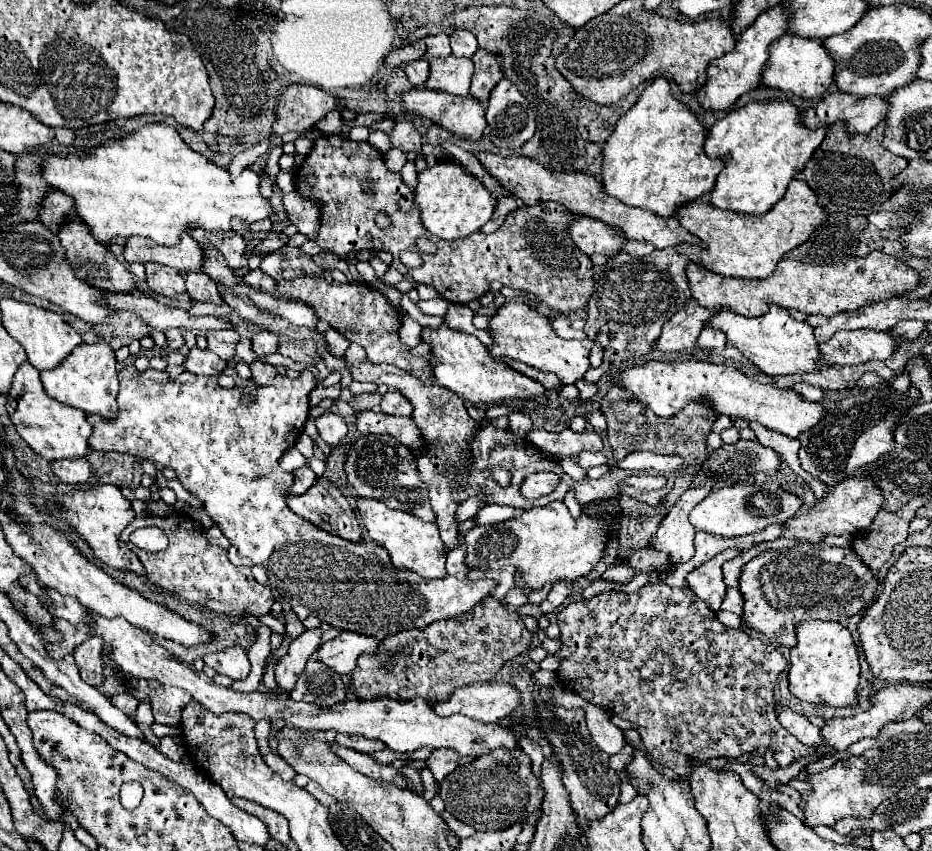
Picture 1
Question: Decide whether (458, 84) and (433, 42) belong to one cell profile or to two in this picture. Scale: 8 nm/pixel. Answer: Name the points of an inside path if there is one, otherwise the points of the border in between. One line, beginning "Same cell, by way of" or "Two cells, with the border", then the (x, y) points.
Two cells, with the border (428, 59), (434, 57), (444, 58), (450, 56), (451, 54)

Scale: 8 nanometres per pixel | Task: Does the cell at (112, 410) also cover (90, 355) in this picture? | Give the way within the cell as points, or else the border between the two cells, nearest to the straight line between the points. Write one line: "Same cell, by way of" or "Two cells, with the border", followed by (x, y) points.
Same cell, by way of (97, 377)

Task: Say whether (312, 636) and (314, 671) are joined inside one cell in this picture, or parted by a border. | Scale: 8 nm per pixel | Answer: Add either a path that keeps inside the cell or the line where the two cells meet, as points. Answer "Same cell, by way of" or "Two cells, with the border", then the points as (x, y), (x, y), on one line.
Two cells, with the border (289, 692), (292, 692), (294, 690), (294, 687), (297, 685), (298, 679), (301, 677), (301, 674), (304, 671), (309, 658), (315, 655)

